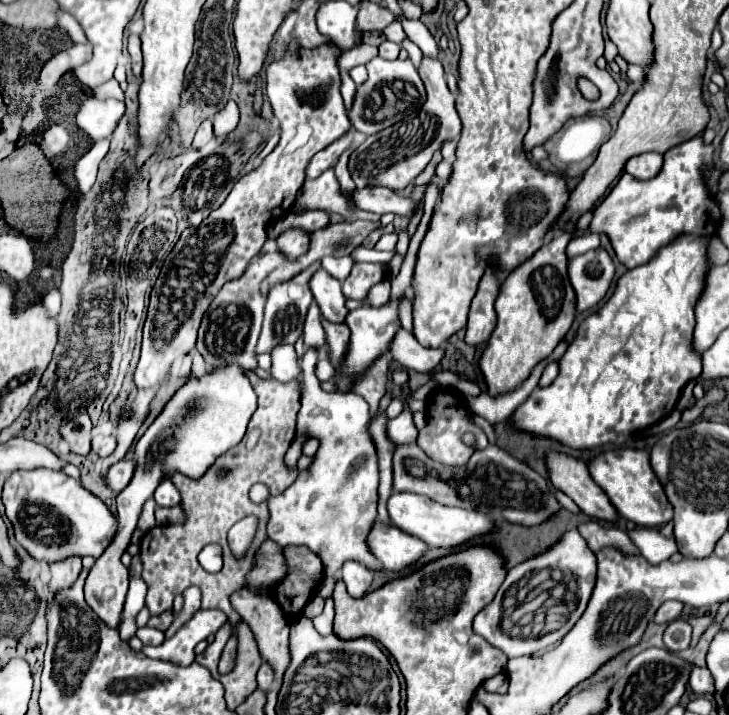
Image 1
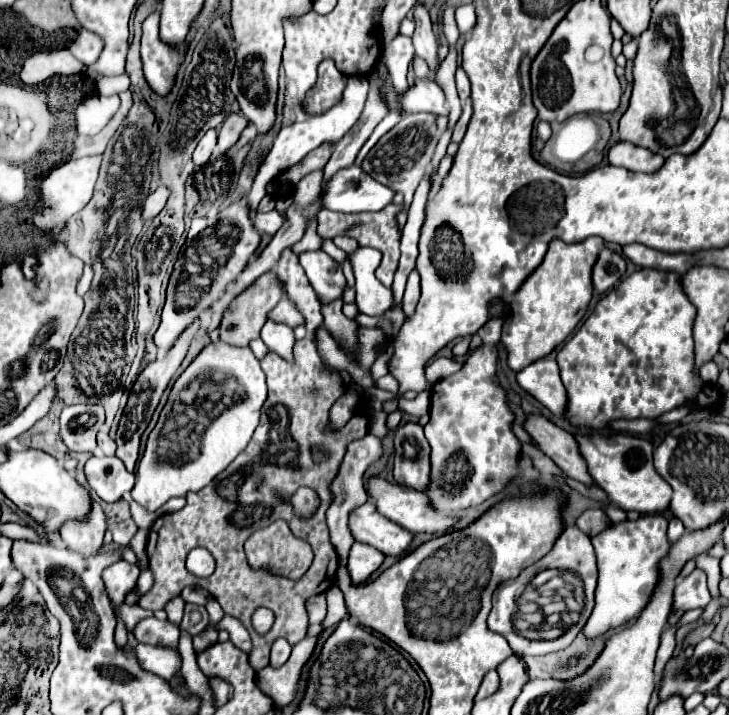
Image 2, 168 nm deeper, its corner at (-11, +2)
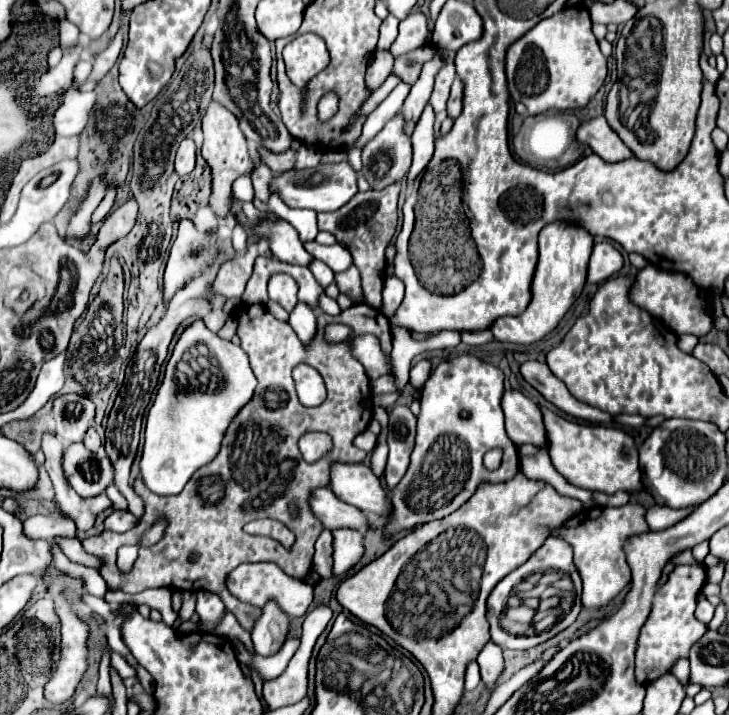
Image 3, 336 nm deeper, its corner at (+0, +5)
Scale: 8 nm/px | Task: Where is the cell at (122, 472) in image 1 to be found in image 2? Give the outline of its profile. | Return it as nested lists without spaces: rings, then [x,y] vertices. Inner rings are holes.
[[[91,457],[85,465],[89,487],[107,503],[123,499],[135,485],[135,473],[127,471],[117,457]]]

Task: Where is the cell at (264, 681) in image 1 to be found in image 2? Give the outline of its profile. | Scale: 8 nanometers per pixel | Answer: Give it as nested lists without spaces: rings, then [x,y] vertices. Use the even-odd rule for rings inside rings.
[[[277,639],[271,649],[271,665],[279,669],[279,665],[283,665],[289,659],[289,655],[291,655],[291,645],[285,639]]]

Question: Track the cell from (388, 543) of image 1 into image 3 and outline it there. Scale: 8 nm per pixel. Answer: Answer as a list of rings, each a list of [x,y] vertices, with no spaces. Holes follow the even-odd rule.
[[[316,488],[310,494],[310,510],[312,514],[328,528],[328,530],[336,530],[340,526],[352,528],[352,530],[366,530],[368,528],[368,520],[366,514],[362,514],[360,510],[356,510],[350,504],[344,504],[342,500],[338,500],[330,488]]]

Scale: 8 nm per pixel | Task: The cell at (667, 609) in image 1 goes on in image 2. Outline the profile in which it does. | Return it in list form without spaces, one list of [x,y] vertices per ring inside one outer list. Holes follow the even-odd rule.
[[[695,569],[689,577],[675,585],[673,593],[673,611],[685,613],[691,609],[703,609],[711,601],[711,593],[707,587],[707,575],[701,569]]]

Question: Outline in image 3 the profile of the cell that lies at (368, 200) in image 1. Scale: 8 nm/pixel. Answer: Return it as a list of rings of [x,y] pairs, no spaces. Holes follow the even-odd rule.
[[[348,162],[340,164],[318,164],[314,168],[292,168],[286,172],[278,172],[272,176],[272,194],[278,192],[278,196],[284,200],[290,208],[312,208],[316,212],[332,212],[344,206],[356,192],[356,172],[350,168]]]

